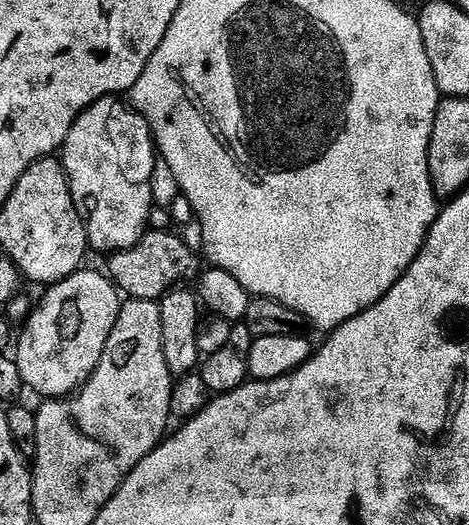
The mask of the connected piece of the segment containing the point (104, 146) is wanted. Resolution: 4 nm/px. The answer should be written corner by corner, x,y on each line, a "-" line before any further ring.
116,96
98,99
78,116
77,122
69,131
60,152
63,168
69,178
69,190
73,202
86,224
86,237
89,247
94,251
113,254
132,249
145,236
150,213
154,207
152,201
152,184
150,182
158,154
153,141
150,124
137,109
127,106

